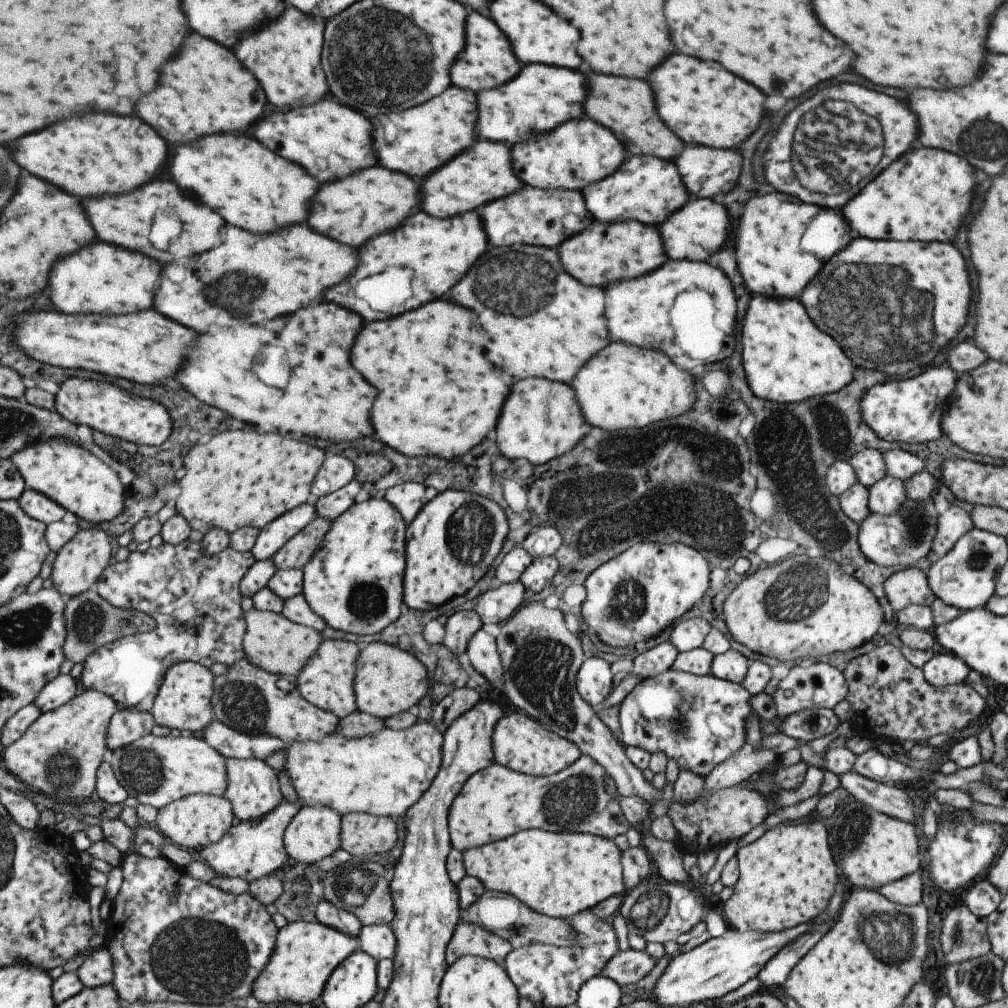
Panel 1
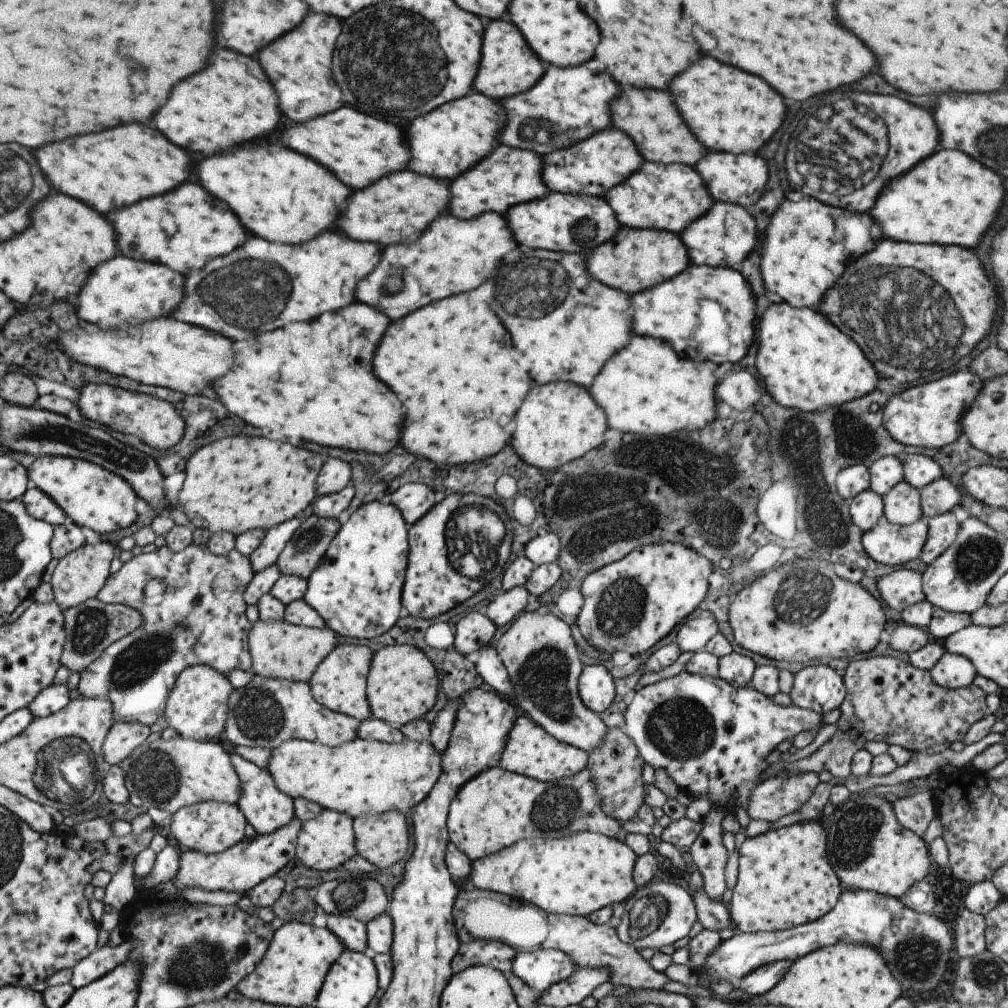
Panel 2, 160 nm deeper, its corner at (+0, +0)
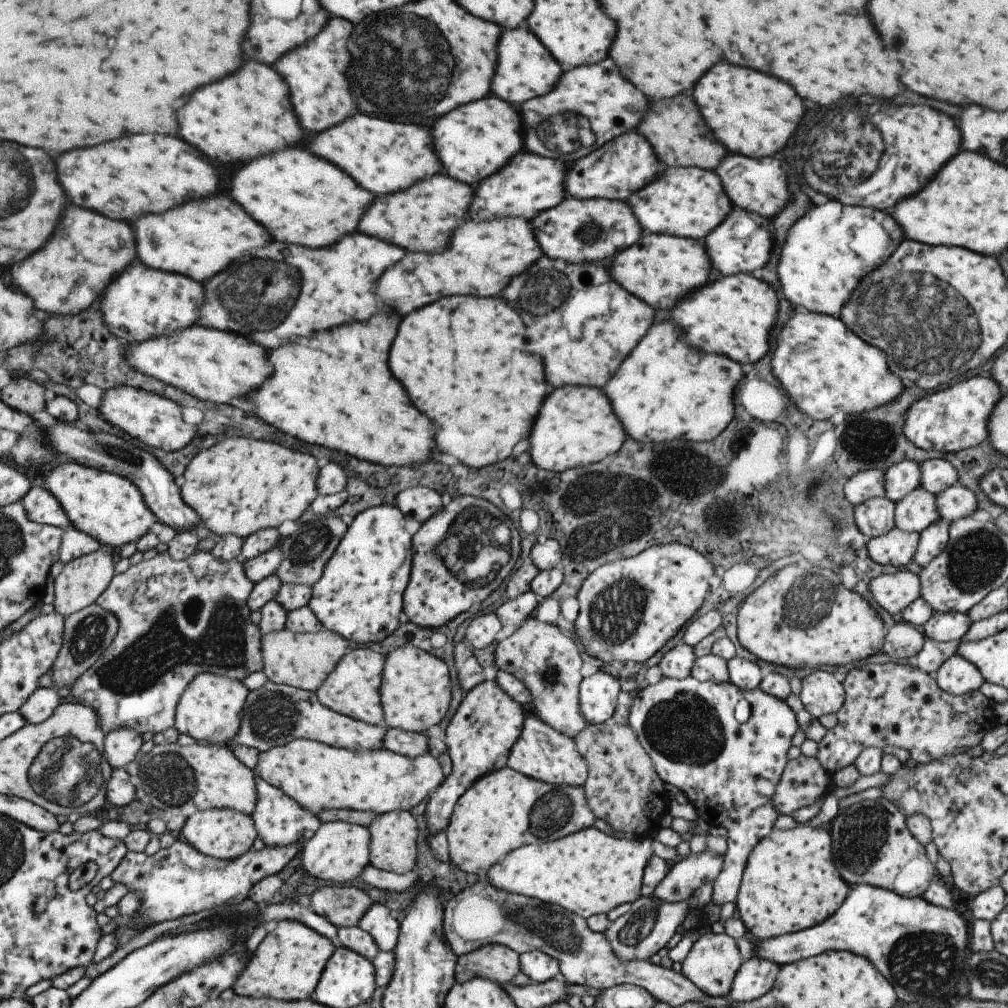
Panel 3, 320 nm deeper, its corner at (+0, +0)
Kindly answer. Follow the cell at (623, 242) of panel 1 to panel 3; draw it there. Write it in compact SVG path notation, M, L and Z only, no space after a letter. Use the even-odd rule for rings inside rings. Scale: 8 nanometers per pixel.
M643 232L633 245L608 260L607 266L612 279L655 311L668 311L689 293L721 278L710 265L702 242L659 233Z

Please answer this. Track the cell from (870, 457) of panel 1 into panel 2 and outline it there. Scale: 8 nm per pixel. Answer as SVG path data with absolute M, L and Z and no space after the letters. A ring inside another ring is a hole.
M884 456L867 466L870 474L870 488L882 497L893 485L903 481L902 462L895 457Z

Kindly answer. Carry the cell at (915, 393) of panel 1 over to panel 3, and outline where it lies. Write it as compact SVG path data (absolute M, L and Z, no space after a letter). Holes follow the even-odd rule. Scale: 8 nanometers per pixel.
M990 377L969 378L955 383L954 386L932 394L923 395L919 400L911 403L905 411L903 434L917 447L928 451L941 451L942 453L955 453L970 449L987 442L987 422L994 406L998 404L1001 396L999 385Z

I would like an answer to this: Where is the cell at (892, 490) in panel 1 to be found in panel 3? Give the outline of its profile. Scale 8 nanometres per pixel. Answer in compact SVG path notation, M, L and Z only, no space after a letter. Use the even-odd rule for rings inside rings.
M920 486L894 503L894 526L903 532L919 534L939 519L935 496Z

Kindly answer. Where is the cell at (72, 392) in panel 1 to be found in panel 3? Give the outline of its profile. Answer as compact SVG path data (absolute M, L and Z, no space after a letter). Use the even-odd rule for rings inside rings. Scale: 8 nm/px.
M125 385L107 392L102 405L97 409L102 417L147 446L161 448L166 453L172 453L188 445L196 436L198 427L185 423L181 419L179 404L163 395Z

